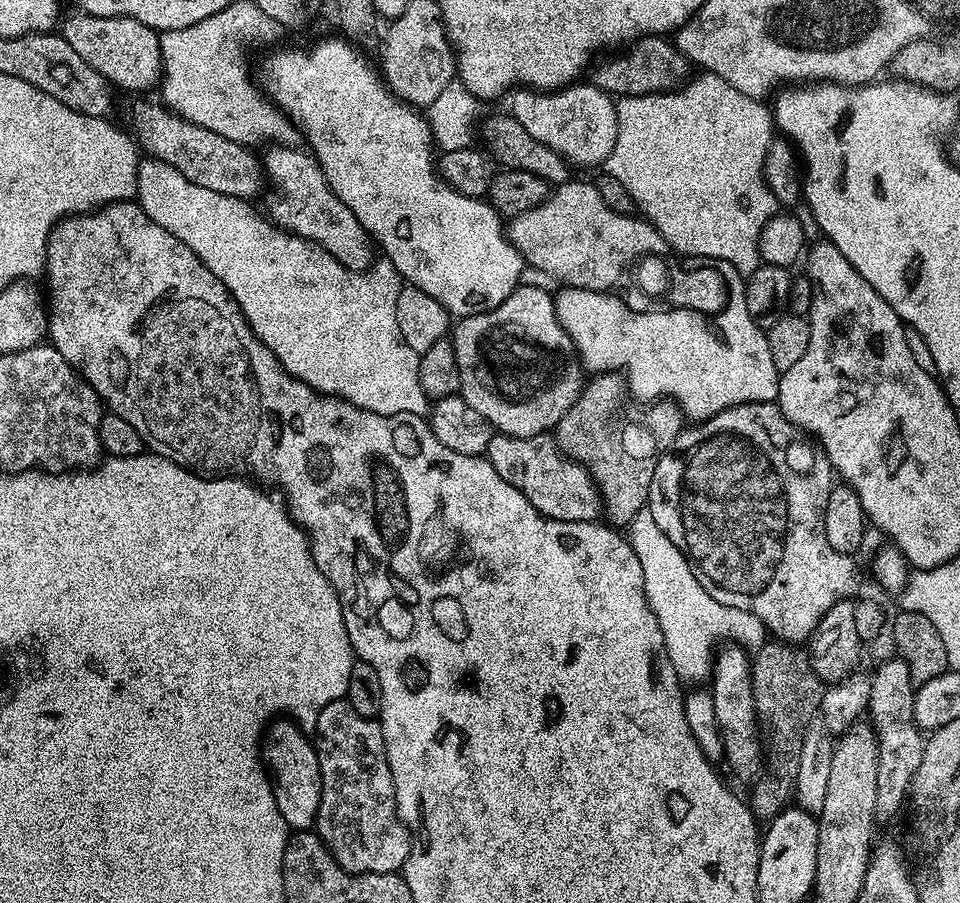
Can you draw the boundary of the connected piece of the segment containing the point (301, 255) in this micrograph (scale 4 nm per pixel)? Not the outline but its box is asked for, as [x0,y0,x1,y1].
[135,158,429,416]

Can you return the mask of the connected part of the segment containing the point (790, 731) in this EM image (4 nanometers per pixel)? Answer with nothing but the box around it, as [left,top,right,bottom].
[750,638,825,822]

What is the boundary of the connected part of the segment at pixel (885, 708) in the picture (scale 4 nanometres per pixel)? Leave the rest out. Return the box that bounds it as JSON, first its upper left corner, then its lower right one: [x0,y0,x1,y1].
[866,659,926,821]

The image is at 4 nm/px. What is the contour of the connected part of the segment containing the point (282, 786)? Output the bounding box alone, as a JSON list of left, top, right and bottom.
[262,718,322,829]

